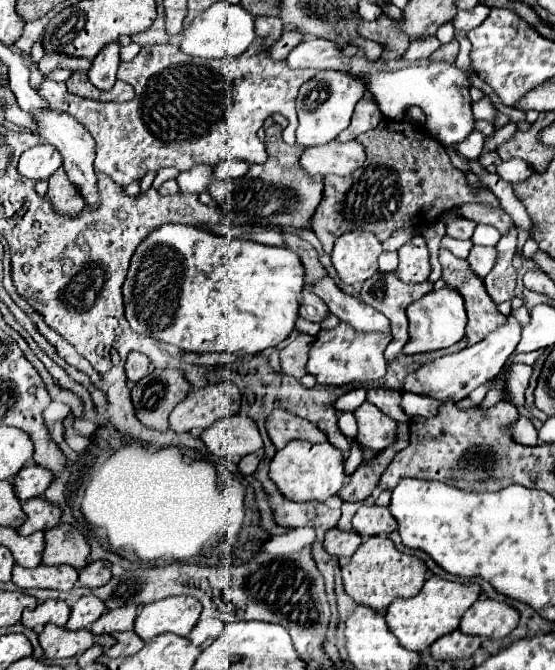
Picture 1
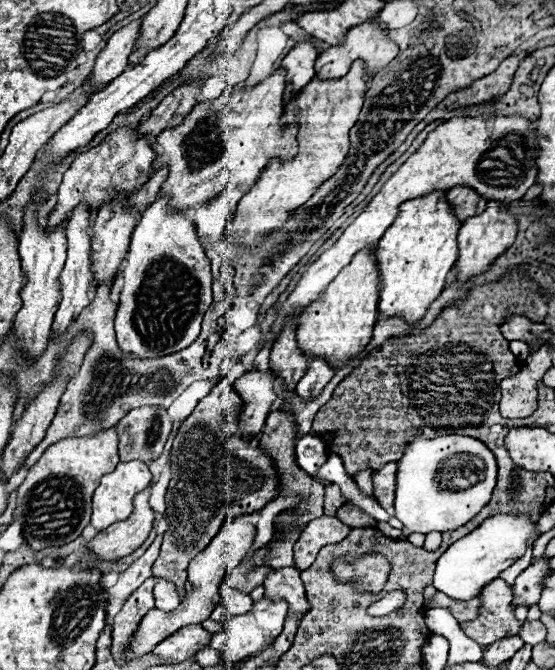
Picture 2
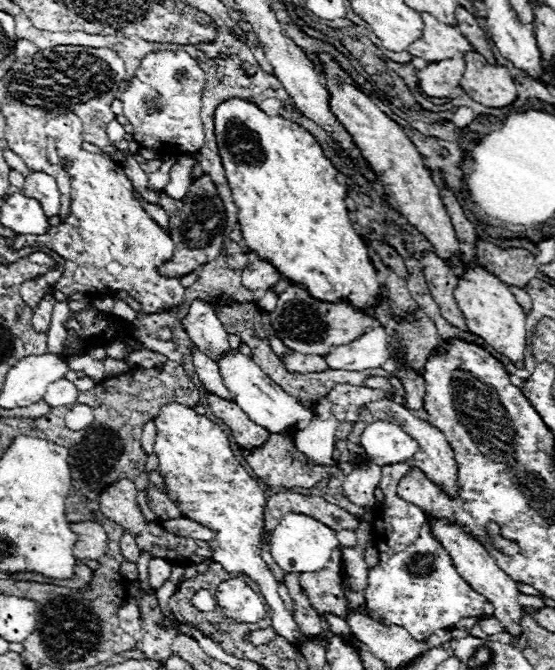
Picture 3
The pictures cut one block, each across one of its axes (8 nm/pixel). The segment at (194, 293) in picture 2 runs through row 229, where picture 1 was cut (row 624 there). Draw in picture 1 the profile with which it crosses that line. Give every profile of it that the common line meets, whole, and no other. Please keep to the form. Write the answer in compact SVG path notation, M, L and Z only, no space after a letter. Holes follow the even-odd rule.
M170 596L158 602L142 606L140 616L136 618L134 632L150 642L162 632L174 632L178 636L188 636L194 624L198 622L202 604L192 596Z

